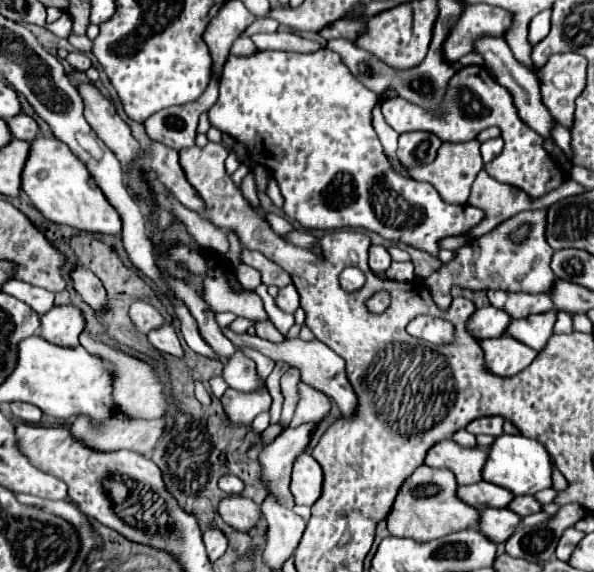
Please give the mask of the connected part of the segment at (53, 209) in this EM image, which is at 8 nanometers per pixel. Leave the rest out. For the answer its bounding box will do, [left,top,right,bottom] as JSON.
[22,136,122,236]

